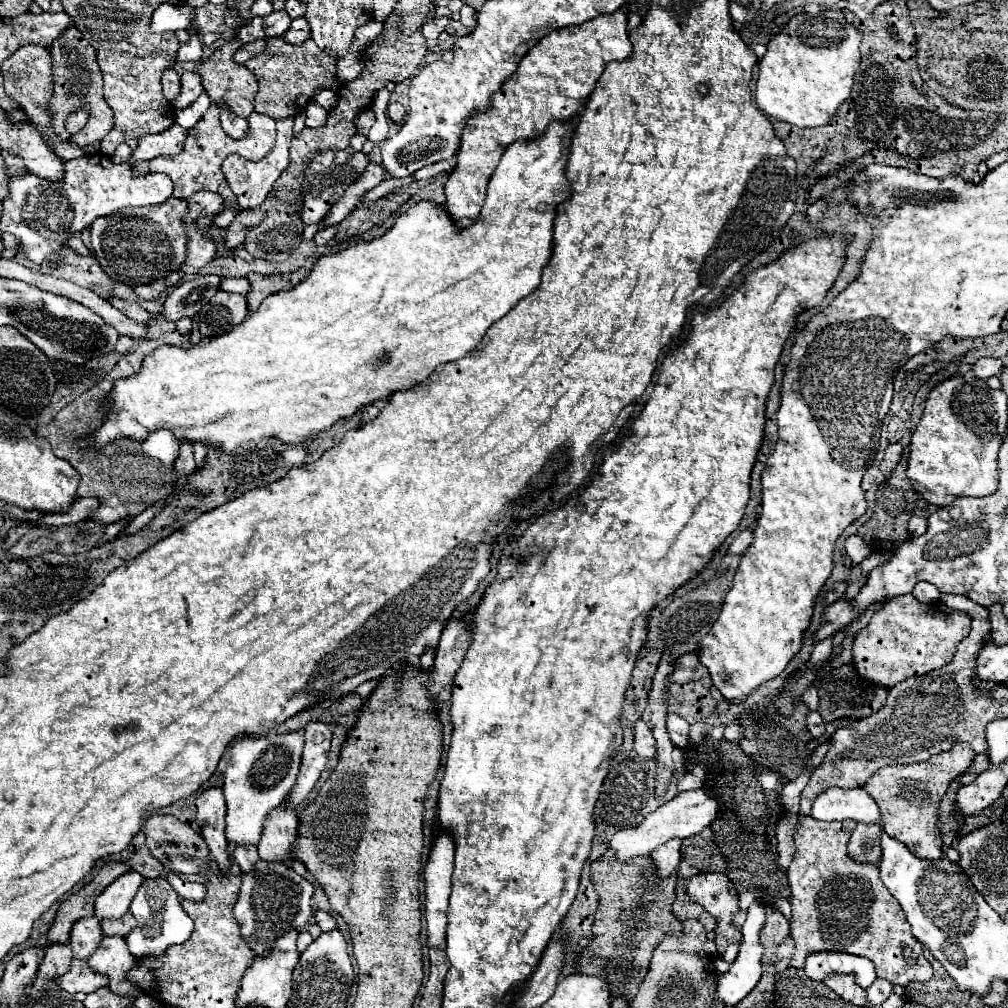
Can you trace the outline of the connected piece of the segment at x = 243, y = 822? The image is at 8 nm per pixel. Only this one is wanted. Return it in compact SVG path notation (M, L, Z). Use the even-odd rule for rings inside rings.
M290 732L266 738L242 738L232 746L232 756L224 774L226 796L226 840L234 846L258 846L266 816L278 808L290 786L296 782L304 732Z

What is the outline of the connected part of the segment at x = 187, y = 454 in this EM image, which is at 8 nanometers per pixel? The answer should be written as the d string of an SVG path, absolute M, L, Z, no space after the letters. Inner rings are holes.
M182 442L180 454L178 454L176 462L174 462L174 472L176 472L178 478L182 478L182 476L188 478L194 470L196 470L196 464L194 464L194 454L192 454L192 444Z

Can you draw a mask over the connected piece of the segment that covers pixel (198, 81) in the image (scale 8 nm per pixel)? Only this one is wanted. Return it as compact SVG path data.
M186 72L180 78L182 78L182 88L180 88L180 96L174 100L176 108L190 106L204 92L202 76L198 72Z

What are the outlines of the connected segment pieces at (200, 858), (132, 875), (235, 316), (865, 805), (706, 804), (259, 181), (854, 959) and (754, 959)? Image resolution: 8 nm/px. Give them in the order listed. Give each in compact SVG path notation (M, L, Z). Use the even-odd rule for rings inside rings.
M154 814L154 816L150 816L146 820L146 824L144 824L144 834L146 834L146 846L150 848L154 858L158 862L162 862L166 868L170 868L172 872L200 874L207 864L212 862L210 848L206 846L204 838L198 832L194 832L188 824L180 822L176 816L170 816L170 814Z
M128 870L126 874L122 874L120 878L116 878L98 898L96 898L96 906L94 906L94 916L98 920L114 920L114 918L122 918L128 908L130 902L134 900L136 890L142 884L142 876L134 870Z
M220 290L200 310L202 336L218 336L232 330L248 314L248 300L244 294L230 294Z
M832 788L822 792L814 800L810 816L824 822L854 820L854 822L876 824L882 828L882 814L878 810L878 804L874 802L874 798L866 794L864 788L854 788L854 790Z
M704 790L682 792L676 798L672 798L670 802L662 804L656 812L648 814L640 826L618 830L610 838L608 850L620 862L628 862L628 860L634 860L638 856L648 856L658 846L662 846L662 844L666 844L670 840L684 840L684 838L690 838L690 836L702 832L716 816L718 816L718 802L712 800Z
M284 118L284 120L278 120L276 122L276 130L278 130L278 136L276 136L276 144L272 148L272 152L262 158L260 162L250 162L238 154L232 154L224 160L222 164L222 170L224 170L224 176L226 176L226 182L228 186L232 188L232 192L238 196L238 206L242 210L246 208L258 208L264 198L268 196L268 192L272 190L274 182L280 178L280 174L288 168L290 164L290 140L292 140L292 126L294 126L294 118Z
M818 952L818 954L808 954L806 956L806 966L804 972L812 980L822 980L830 974L854 974L856 984L862 988L868 988L874 980L874 964L868 958L862 956L852 956L846 952Z
M752 902L748 908L748 918L742 924L744 944L740 946L738 958L732 962L730 970L724 974L718 974L716 982L716 998L724 1006L736 1006L744 996L750 994L750 990L758 984L762 970L762 946L758 944L758 932L764 924L764 906L760 902Z

